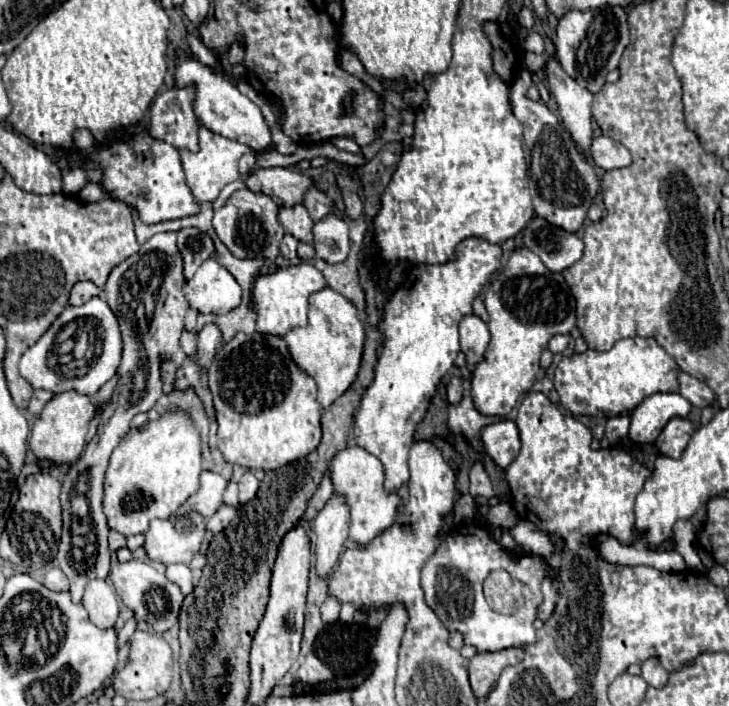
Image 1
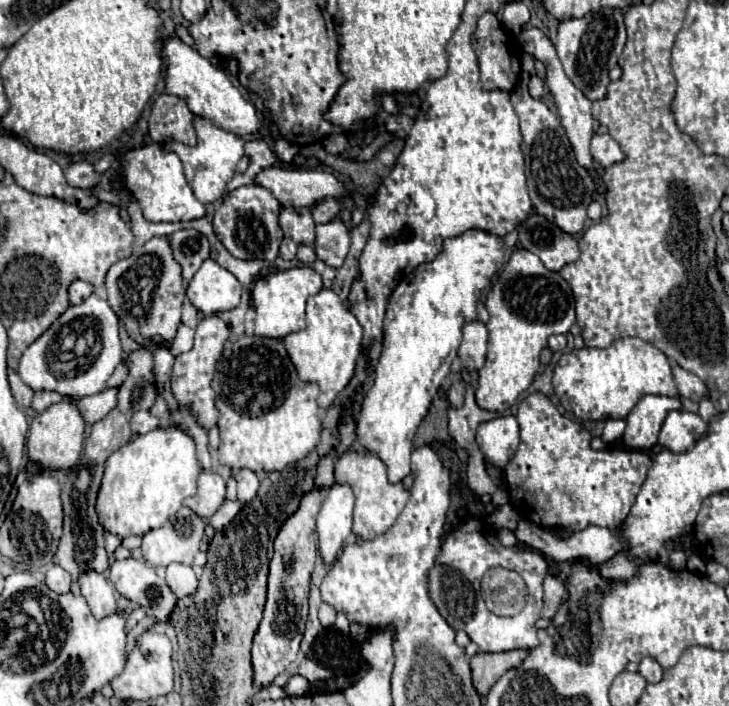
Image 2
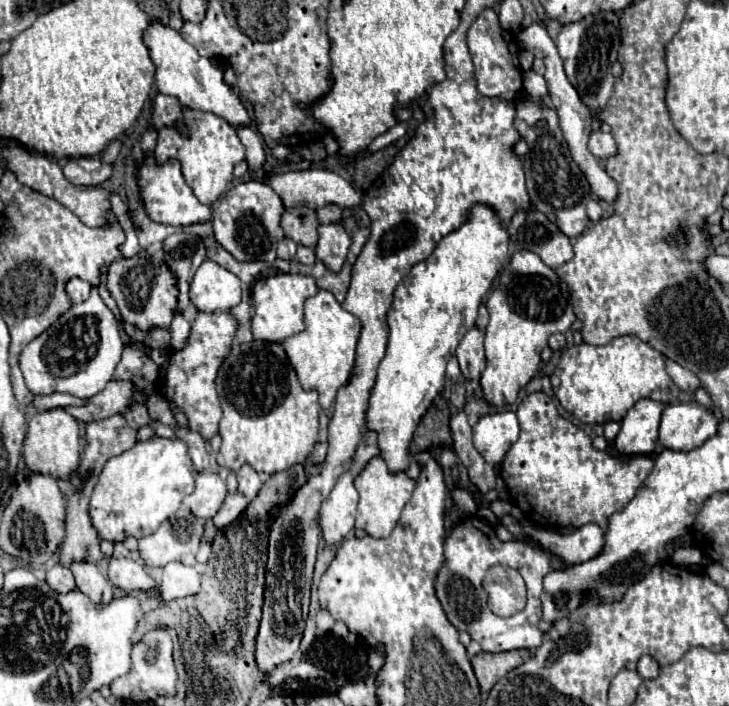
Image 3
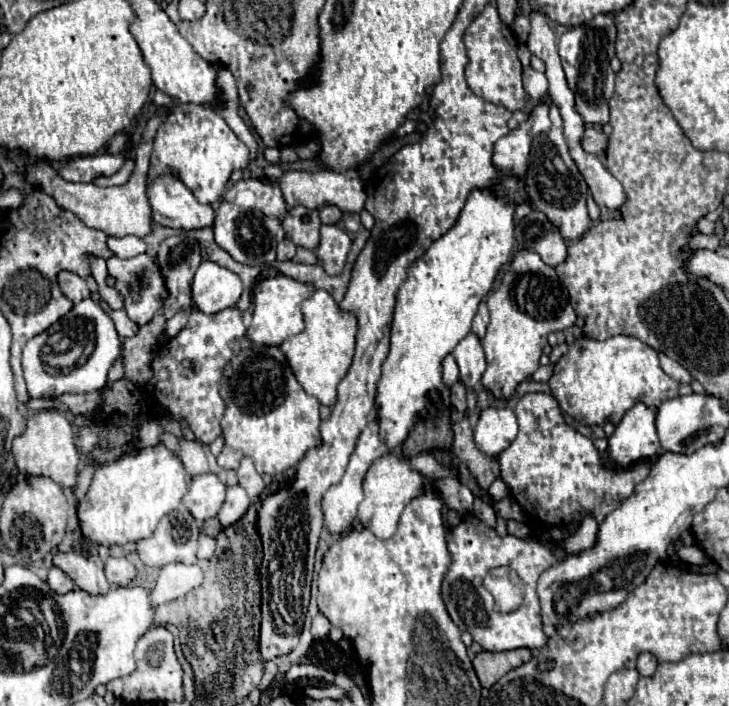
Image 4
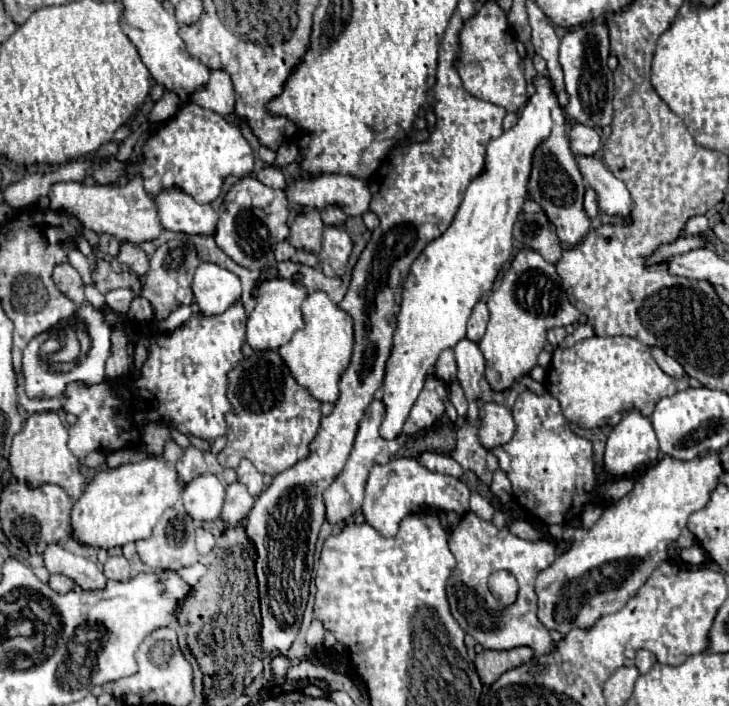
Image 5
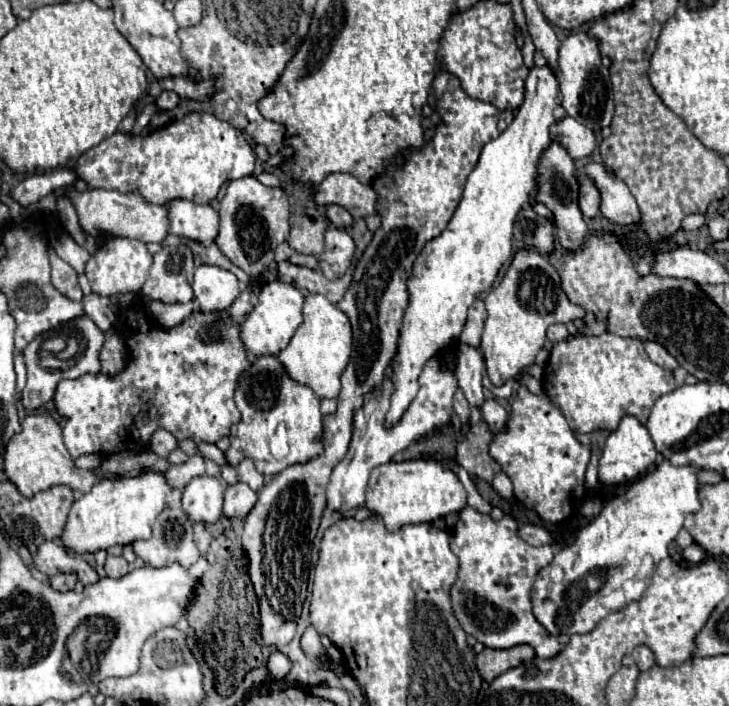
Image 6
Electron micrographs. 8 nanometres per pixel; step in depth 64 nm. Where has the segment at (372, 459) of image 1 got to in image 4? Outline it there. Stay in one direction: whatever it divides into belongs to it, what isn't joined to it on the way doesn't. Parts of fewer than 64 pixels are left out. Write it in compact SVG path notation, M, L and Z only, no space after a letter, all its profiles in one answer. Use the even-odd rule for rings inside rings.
M386 454L384 458L378 458L368 468L368 474L364 476L364 500L358 506L358 520L364 528L368 528L376 538L390 538L396 532L398 518L404 510L404 506L420 494L424 484L422 474L414 472L410 468L408 460L396 458L394 454Z

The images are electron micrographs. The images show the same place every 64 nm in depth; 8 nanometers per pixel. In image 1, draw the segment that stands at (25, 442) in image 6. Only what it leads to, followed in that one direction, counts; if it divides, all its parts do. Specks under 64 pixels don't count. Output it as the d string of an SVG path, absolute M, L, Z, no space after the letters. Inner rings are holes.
M66 390L56 394L42 410L38 420L32 426L30 434L30 450L40 460L52 460L58 464L72 464L78 460L80 452L84 450L84 436L88 432L88 424L96 414L96 404L90 396L80 396L76 390Z

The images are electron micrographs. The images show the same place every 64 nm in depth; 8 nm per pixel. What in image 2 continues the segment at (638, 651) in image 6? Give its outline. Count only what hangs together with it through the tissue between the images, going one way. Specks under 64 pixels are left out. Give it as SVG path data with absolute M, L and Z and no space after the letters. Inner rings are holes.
M644 658L640 662L640 674L644 676L646 682L660 682L660 678L664 678L664 670L662 666L654 660L654 658Z

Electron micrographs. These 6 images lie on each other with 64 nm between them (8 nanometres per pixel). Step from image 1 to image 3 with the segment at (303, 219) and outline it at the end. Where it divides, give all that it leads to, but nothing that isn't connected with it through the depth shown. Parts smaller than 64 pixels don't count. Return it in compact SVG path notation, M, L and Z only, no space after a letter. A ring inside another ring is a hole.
M298 208L298 210L286 210L282 214L282 222L280 222L284 234L294 240L296 244L314 248L318 242L318 220L316 220L316 212L310 208Z

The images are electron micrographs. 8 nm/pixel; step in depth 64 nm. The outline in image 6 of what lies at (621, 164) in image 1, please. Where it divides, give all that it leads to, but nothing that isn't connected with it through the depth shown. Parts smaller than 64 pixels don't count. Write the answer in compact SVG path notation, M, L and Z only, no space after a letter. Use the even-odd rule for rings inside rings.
M566 116L564 120L556 122L552 128L550 128L550 136L554 140L558 140L566 150L568 154L578 160L578 158L586 158L594 152L594 148L598 146L596 142L596 136L592 130L588 130L584 124L576 122L574 118Z

